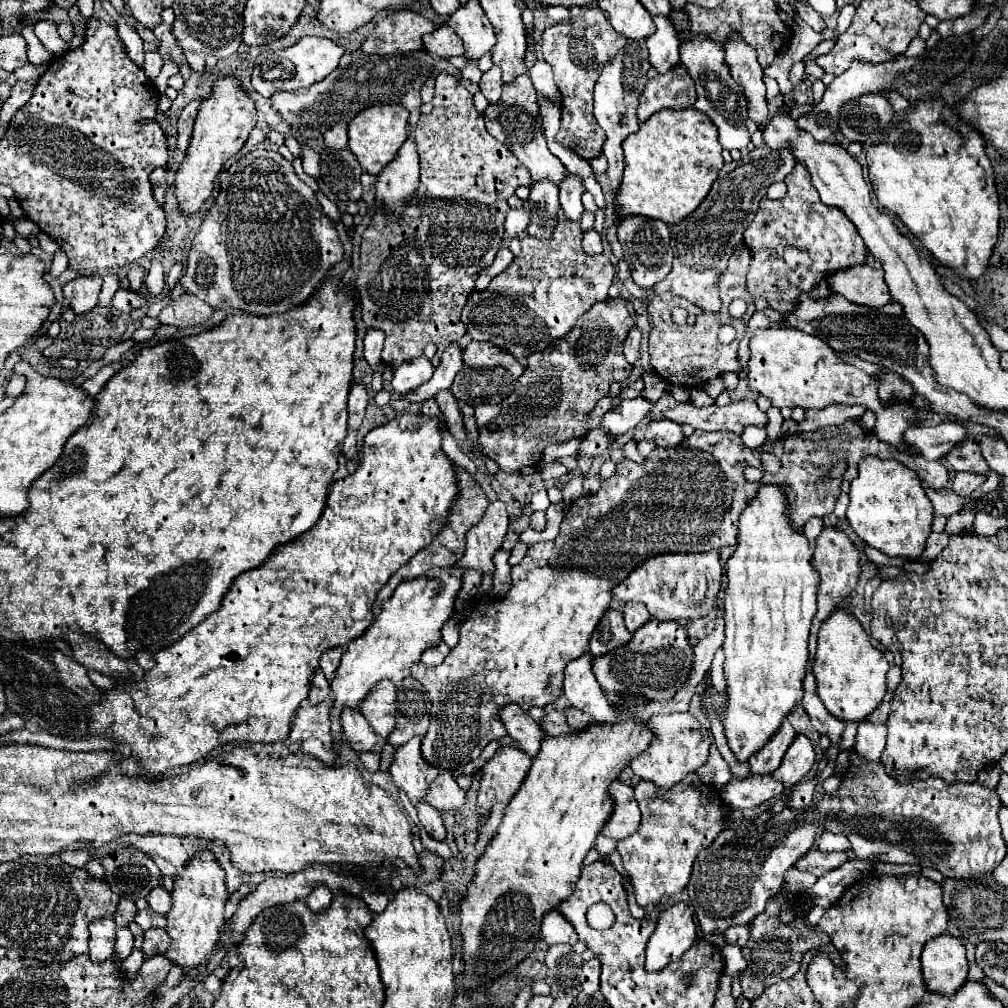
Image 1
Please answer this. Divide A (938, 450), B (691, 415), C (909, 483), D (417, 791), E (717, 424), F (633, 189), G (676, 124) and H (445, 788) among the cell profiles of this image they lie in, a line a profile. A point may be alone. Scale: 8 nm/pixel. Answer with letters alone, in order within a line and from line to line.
A
B E
C
D
F G
H

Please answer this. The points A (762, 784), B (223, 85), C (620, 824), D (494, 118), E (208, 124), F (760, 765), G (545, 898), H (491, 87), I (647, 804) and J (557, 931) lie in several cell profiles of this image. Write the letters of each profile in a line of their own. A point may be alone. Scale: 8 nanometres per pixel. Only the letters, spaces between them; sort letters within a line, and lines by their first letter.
A
B E
C
D
F
G
H
I
J

